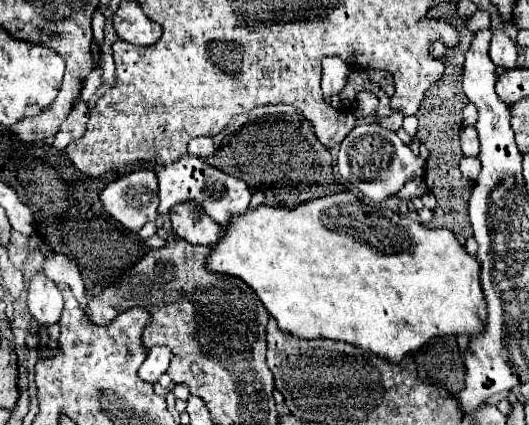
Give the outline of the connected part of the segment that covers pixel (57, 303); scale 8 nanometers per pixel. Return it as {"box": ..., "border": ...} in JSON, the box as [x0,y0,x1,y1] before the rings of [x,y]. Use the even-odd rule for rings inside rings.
{"box":[27,269,63,325],"border":[[[37,269],[33,273],[33,277],[29,279],[29,291],[27,291],[27,307],[29,313],[41,321],[43,325],[47,323],[55,323],[61,317],[63,311],[63,297],[61,291],[57,287],[57,283],[53,283],[43,269]]]}

